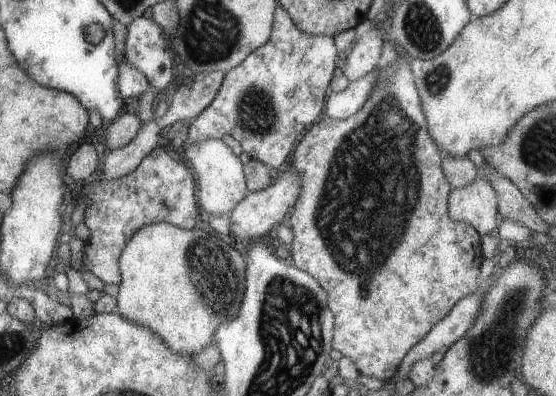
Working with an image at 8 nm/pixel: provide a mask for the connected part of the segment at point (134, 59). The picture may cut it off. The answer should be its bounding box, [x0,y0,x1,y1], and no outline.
[123,16,176,91]

